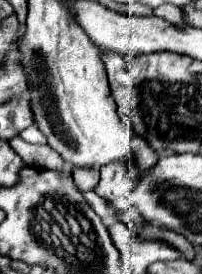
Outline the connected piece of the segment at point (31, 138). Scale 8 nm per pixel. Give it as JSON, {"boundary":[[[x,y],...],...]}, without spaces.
{"boundary":[[[31,125],[29,129],[25,129],[23,133],[21,133],[21,137],[27,141],[27,143],[39,143],[39,145],[49,145],[47,143],[47,137],[39,131],[39,127],[35,127],[35,125]]]}

